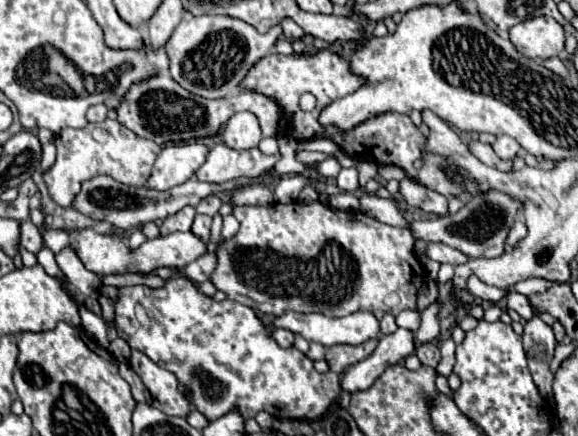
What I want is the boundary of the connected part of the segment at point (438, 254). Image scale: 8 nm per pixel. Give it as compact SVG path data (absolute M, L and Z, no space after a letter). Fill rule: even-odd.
M435 243L435 247L427 247L427 257L437 263L451 263L451 265L461 265L461 263L469 261L467 255L463 255L461 251L453 249L445 243Z

